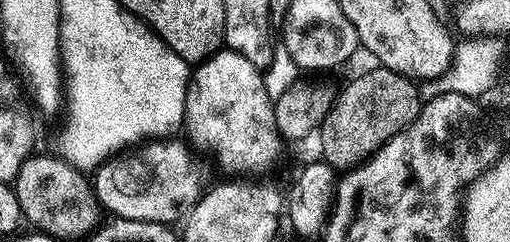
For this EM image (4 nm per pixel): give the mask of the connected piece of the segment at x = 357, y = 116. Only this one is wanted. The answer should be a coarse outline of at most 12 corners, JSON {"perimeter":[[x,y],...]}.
{"perimeter":[[373,67],[322,119],[321,159],[365,165],[422,109],[415,81]]}

